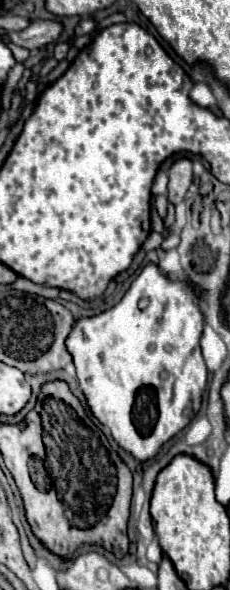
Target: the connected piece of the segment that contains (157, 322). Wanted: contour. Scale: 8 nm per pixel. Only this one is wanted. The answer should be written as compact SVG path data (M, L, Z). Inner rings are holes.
M147 264L119 304L97 316L77 320L65 342L67 352L73 356L79 388L85 394L87 408L111 430L113 440L139 464L155 458L161 446L181 432L195 418L201 406L203 390L207 386L207 368L199 350L203 314L193 302L193 296L197 296L197 292L191 284L183 280L171 282L161 276L157 266ZM141 298L149 300L145 310L137 308Z

